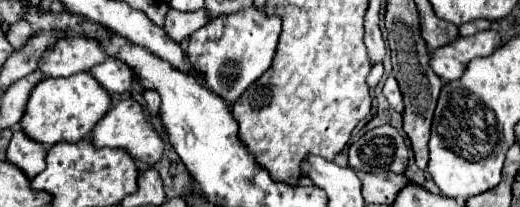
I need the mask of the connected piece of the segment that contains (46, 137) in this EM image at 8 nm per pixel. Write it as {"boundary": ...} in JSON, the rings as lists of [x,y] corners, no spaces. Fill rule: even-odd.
{"boundary":[[[78,72],[70,78],[44,78],[44,80],[40,80],[40,84],[34,86],[34,90],[30,94],[20,128],[32,140],[42,142],[46,146],[52,146],[56,142],[80,142],[82,138],[90,136],[92,128],[96,126],[96,120],[100,120],[100,116],[104,116],[104,112],[108,112],[110,106],[112,106],[112,98],[110,98],[108,90],[100,88],[100,82],[90,72]]]}

